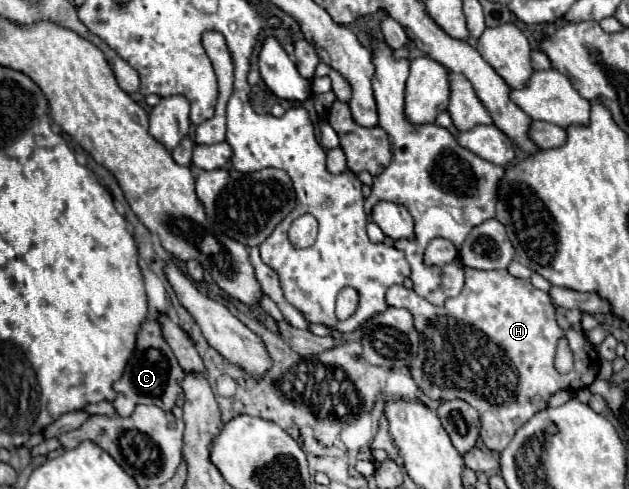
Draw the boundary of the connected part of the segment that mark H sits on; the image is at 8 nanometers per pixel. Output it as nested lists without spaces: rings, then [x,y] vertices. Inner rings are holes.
[[[466,268],[464,270],[464,278],[466,278],[466,284],[464,284],[464,290],[460,292],[460,296],[454,296],[454,298],[448,298],[442,306],[434,306],[430,304],[428,300],[424,300],[422,296],[418,296],[414,290],[406,290],[404,286],[392,286],[386,294],[386,302],[388,306],[398,306],[398,308],[408,308],[412,314],[414,314],[414,326],[416,330],[420,332],[420,348],[418,348],[418,354],[416,354],[416,360],[408,366],[414,382],[418,384],[418,388],[422,388],[422,392],[432,398],[432,400],[454,400],[454,398],[460,398],[460,400],[466,400],[470,406],[474,406],[480,414],[480,438],[484,440],[484,444],[490,448],[490,450],[496,450],[496,452],[502,452],[508,442],[512,440],[512,436],[516,434],[516,430],[526,424],[536,412],[544,410],[548,406],[548,398],[560,390],[580,390],[580,388],[586,388],[590,386],[596,376],[598,376],[598,368],[600,368],[600,358],[598,358],[598,352],[596,348],[588,342],[588,338],[584,336],[584,332],[572,332],[572,330],[562,330],[556,322],[556,308],[550,300],[550,296],[538,288],[532,286],[530,280],[520,280],[520,278],[514,278],[508,274],[508,270],[504,272],[480,272],[480,270],[472,270],[472,268]],[[560,338],[566,338],[568,340],[568,346],[574,354],[574,370],[568,372],[568,374],[558,374],[556,368],[554,368],[554,354],[556,354],[556,346],[558,346],[558,340]]]

